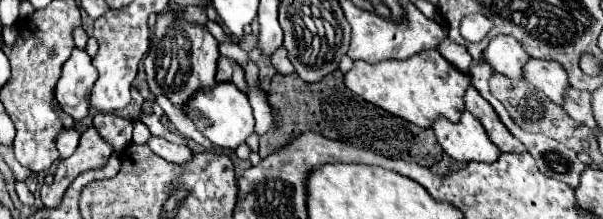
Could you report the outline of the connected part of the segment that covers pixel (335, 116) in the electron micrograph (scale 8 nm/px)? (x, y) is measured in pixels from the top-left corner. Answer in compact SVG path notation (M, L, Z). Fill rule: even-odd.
M333 71L323 81L305 83L297 73L293 75L275 75L271 79L269 89L269 103L281 117L279 125L271 125L269 131L259 141L259 155L261 159L273 153L275 149L289 143L301 131L319 131L321 135L337 141L345 141L351 145L359 145L361 149L371 149L377 155L389 159L403 159L415 161L425 167L433 167L441 161L443 149L437 145L435 133L431 127L423 129L413 123L405 123L397 115L389 115L387 111L371 105L369 101L361 99L353 91L349 91L343 83L341 71Z

